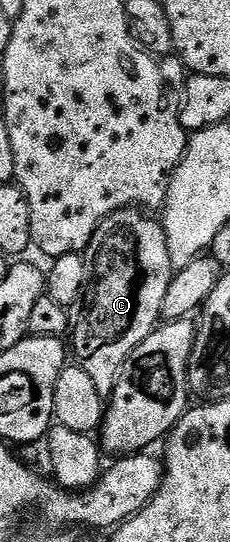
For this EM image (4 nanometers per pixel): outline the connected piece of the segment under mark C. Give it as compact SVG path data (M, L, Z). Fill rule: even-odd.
M139 208L113 212L101 220L85 251L83 263L87 269L87 284L81 298L83 311L76 322L74 319L69 339L71 338L72 342L70 345L73 347L74 361L93 380L93 384L97 384L97 392L101 392L104 400L110 399L119 370L133 352L133 348L137 348L141 340L148 338L155 331L155 327L160 325L165 292L169 292L173 277L169 246L162 225L156 219L154 222L146 216L151 217Z

